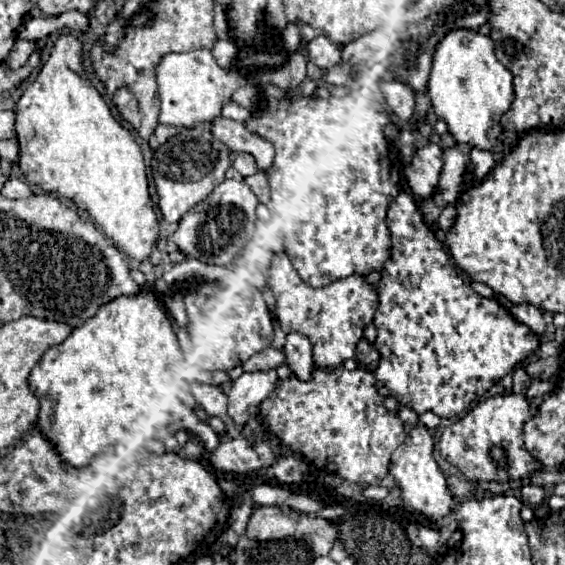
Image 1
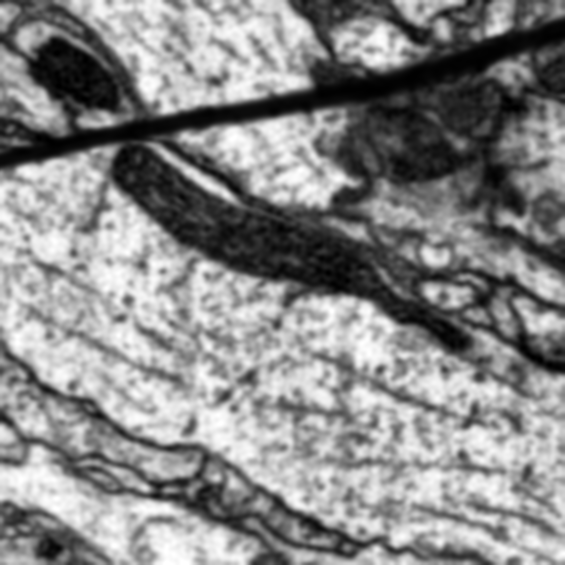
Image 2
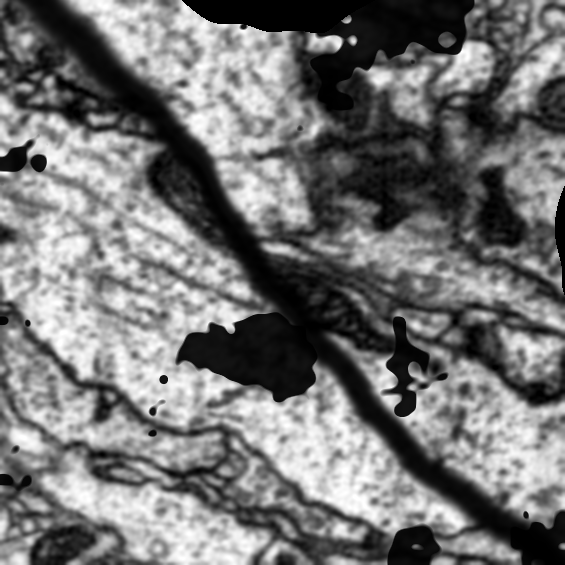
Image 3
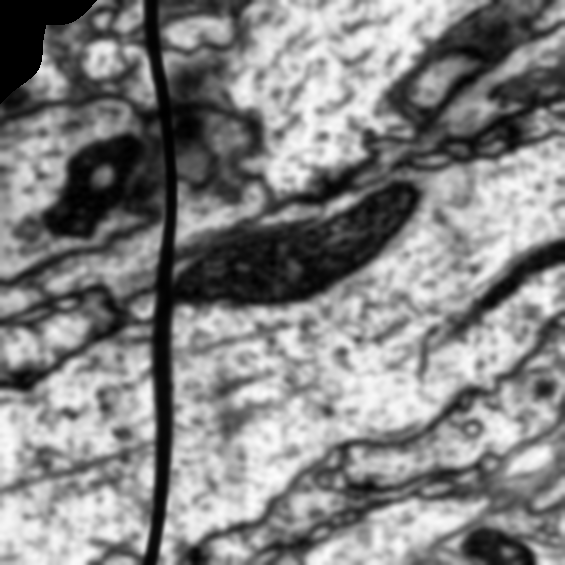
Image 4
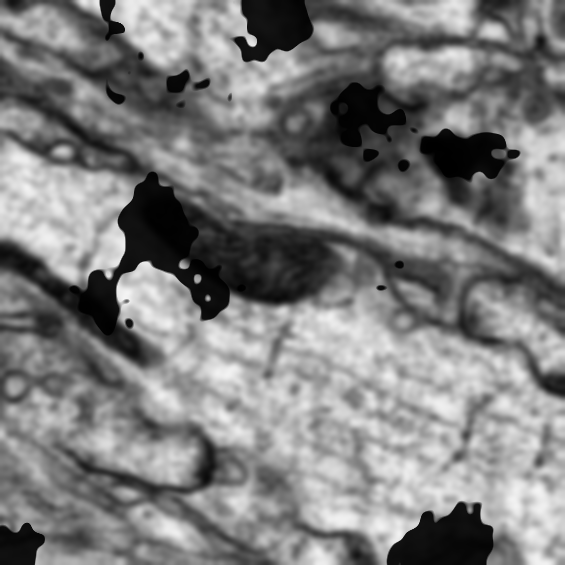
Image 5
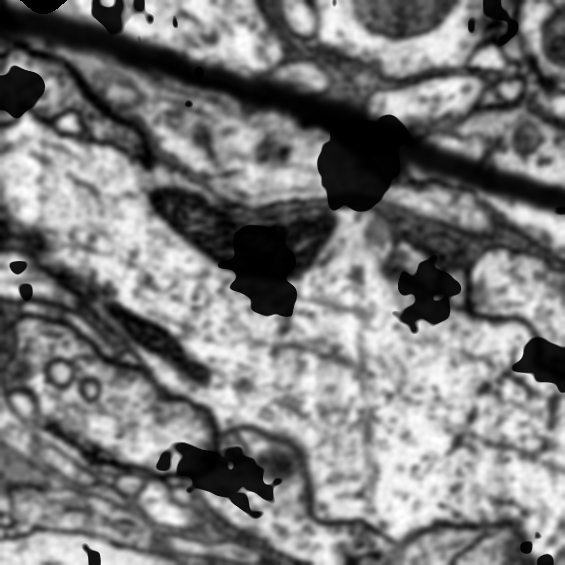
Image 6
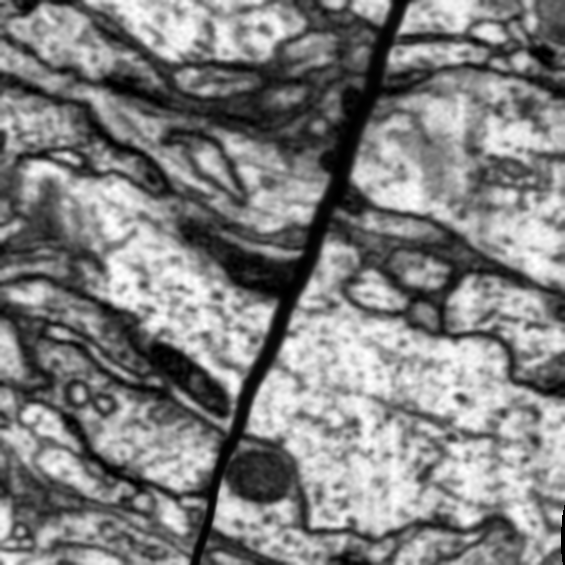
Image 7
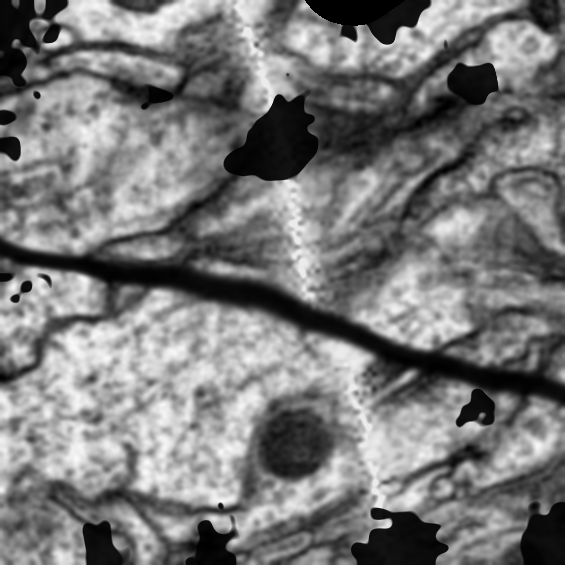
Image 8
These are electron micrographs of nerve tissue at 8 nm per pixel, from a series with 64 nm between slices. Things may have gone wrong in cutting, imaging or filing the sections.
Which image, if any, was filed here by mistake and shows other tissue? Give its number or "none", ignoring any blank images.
1

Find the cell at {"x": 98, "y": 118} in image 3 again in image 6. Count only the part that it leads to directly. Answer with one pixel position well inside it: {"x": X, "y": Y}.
{"x": 71, "y": 123}

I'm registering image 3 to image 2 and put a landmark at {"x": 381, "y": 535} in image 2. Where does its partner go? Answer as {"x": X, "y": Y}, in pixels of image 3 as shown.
{"x": 406, "y": 522}

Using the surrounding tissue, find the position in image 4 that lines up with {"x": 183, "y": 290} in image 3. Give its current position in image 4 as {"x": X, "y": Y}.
{"x": 396, "y": 313}

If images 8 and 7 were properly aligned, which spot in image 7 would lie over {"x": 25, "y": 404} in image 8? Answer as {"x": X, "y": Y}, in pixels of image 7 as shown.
{"x": 526, "y": 420}

